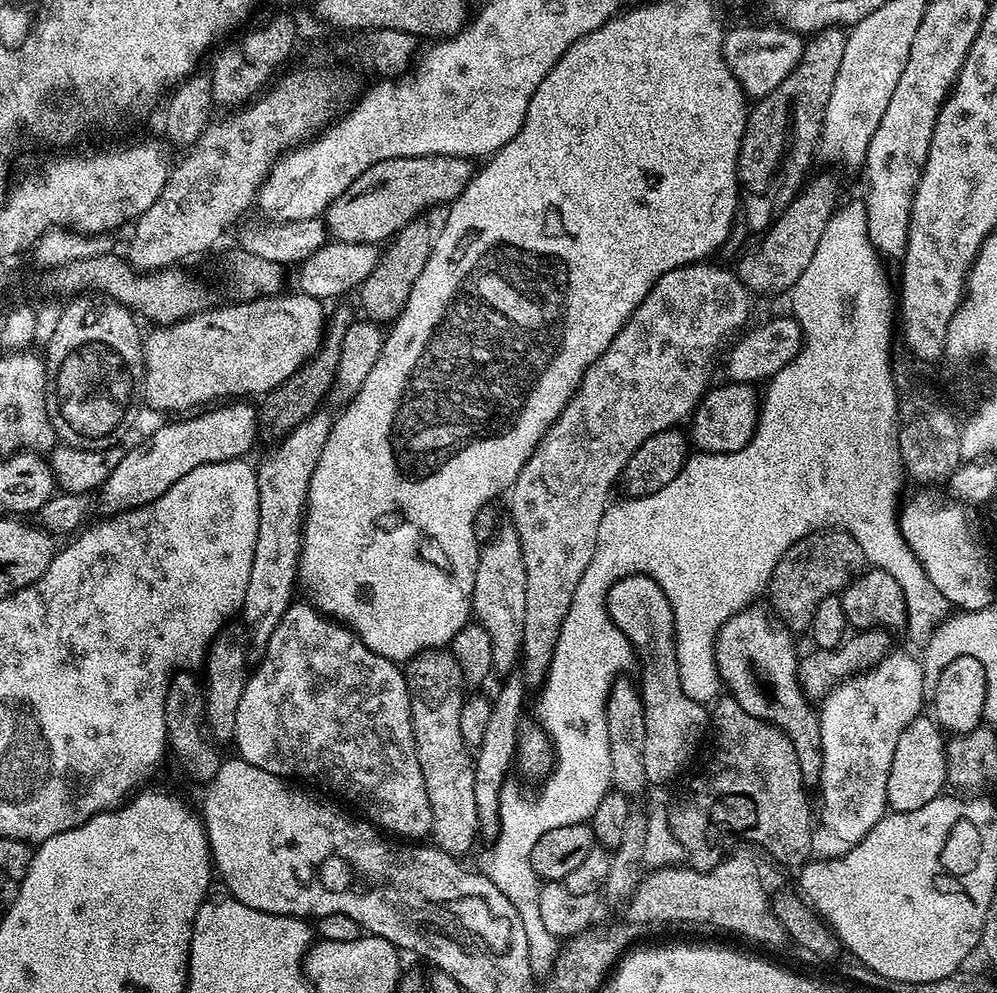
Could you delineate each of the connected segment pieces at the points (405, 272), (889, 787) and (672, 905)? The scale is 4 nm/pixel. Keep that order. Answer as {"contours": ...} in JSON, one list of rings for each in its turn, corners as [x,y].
{"contours":[[[[424,218],[409,221],[396,231],[396,235],[391,240],[387,241],[386,247],[379,253],[376,265],[358,289],[360,308],[364,311],[362,316],[365,321],[388,326],[399,318],[410,298],[410,290],[414,290],[414,282],[418,282],[418,274],[422,274],[426,266],[433,243],[433,233],[428,233],[428,224]]],[[[931,715],[914,717],[898,734],[898,746],[894,746],[894,762],[890,762],[890,778],[886,778],[886,802],[894,812],[909,812],[926,806],[926,802],[945,791],[948,781],[944,749],[946,736],[940,724]]],[[[735,852],[714,868],[701,870],[679,864],[649,871],[626,904],[627,919],[649,926],[670,922],[715,925],[766,946],[783,940],[785,932],[771,910],[770,896],[764,892],[762,874],[753,854]]]]}

